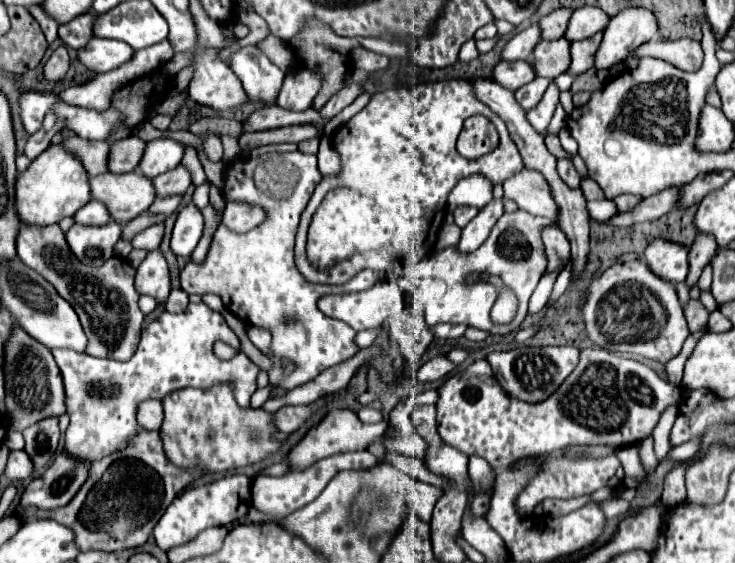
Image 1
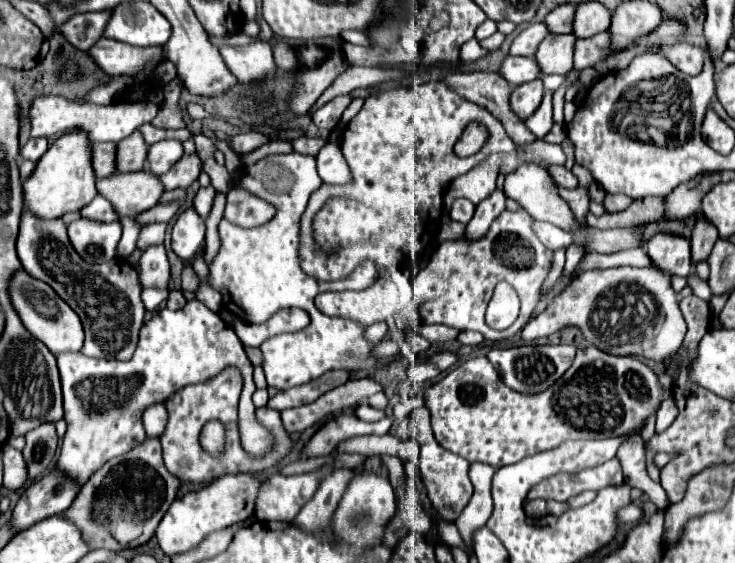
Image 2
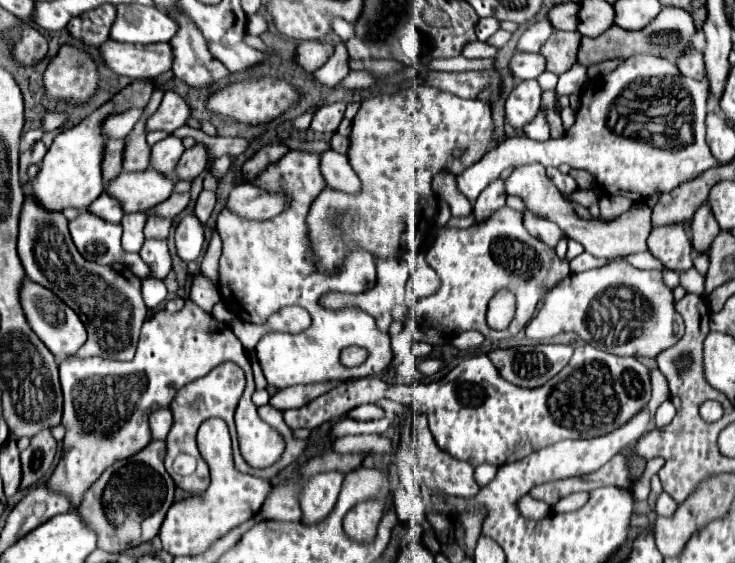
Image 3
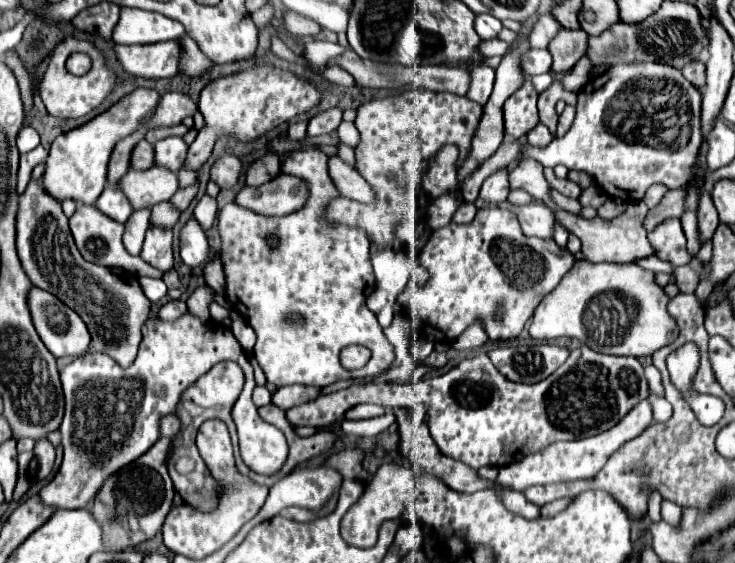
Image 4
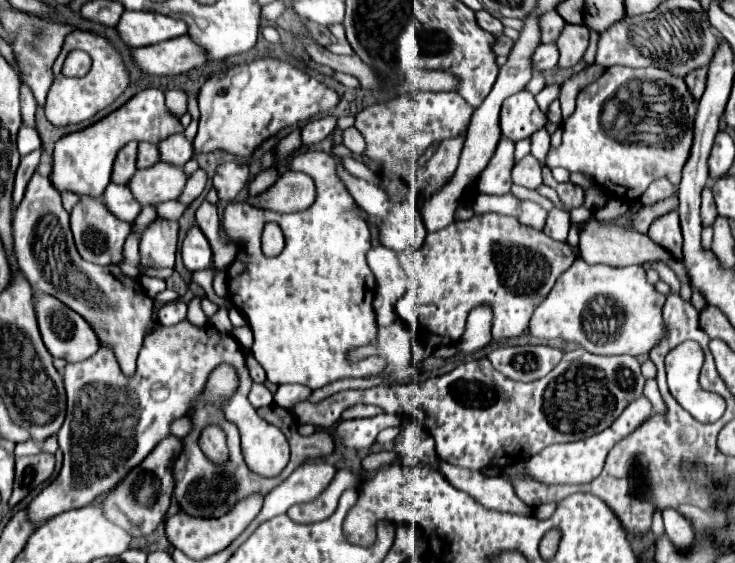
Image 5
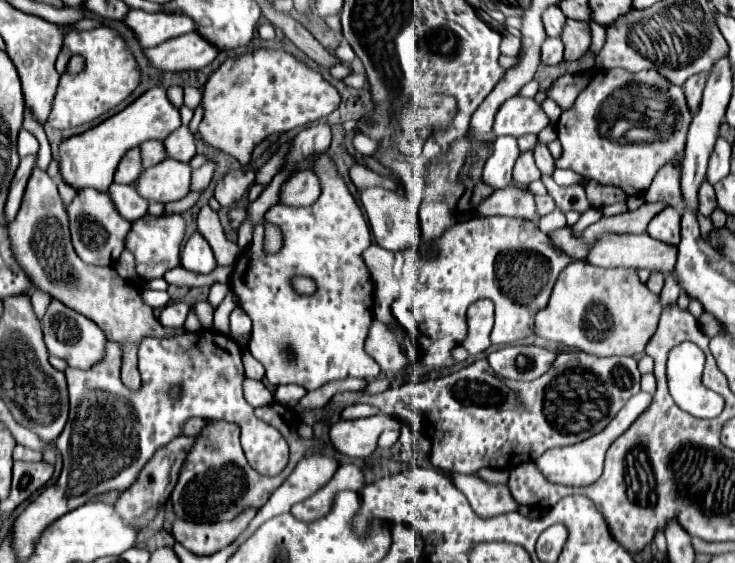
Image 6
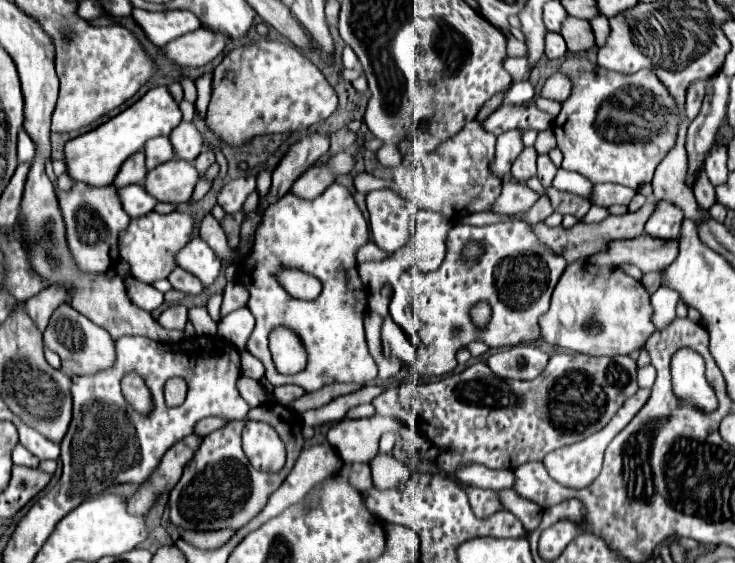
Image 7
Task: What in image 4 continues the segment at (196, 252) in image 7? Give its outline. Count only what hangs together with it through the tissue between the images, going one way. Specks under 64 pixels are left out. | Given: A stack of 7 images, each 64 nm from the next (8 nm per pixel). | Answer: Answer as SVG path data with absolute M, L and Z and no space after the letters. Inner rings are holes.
M190 218L184 224L184 228L180 230L180 256L182 256L184 264L188 264L190 268L204 266L210 258L206 234L194 218Z

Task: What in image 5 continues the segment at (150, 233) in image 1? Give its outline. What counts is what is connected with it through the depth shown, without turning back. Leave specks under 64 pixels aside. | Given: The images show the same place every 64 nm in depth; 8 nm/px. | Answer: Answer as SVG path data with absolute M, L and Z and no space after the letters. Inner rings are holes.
M162 202L162 204L156 204L156 214L158 218L162 220L178 220L182 214L184 214L186 206L180 204L180 202Z

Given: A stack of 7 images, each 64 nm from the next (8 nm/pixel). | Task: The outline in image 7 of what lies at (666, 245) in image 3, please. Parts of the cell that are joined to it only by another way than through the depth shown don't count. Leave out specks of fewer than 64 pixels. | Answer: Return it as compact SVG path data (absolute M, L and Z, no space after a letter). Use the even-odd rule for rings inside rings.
M658 202L654 216L646 224L646 234L662 240L674 240L680 236L682 220L684 220L684 214L680 212L680 208L668 202Z

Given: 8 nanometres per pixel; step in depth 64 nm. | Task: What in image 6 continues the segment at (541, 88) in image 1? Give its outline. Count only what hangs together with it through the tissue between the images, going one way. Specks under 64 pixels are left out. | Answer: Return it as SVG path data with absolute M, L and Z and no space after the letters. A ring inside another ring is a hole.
M518 94L508 98L500 106L496 114L494 132L520 138L524 134L538 134L542 128L548 126L548 122L550 122L548 116L534 98Z

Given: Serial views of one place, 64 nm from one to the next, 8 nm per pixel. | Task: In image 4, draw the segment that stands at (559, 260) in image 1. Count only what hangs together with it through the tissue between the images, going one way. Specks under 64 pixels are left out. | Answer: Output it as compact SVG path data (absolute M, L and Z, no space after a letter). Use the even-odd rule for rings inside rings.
M508 202L498 204L500 208L514 208L520 210L520 224L526 236L538 236L538 238L552 238L554 236L554 216L548 212L548 208L538 206L538 204L526 204L526 206L512 206Z

